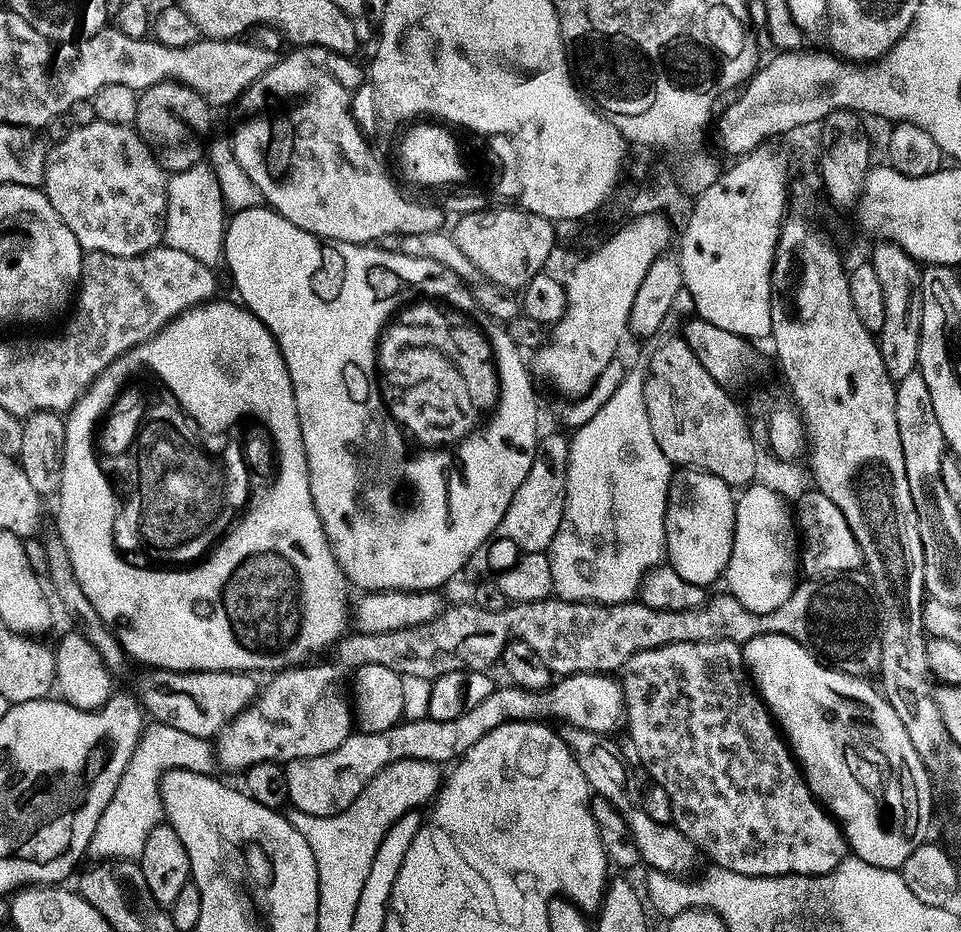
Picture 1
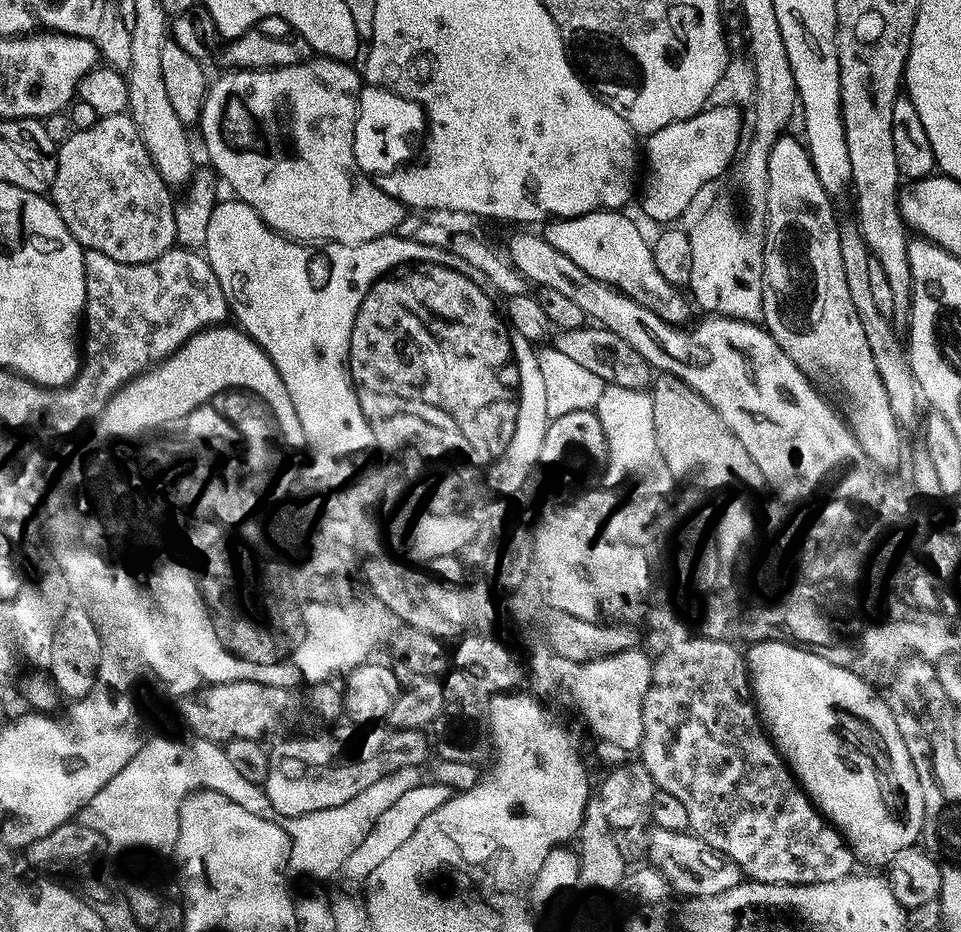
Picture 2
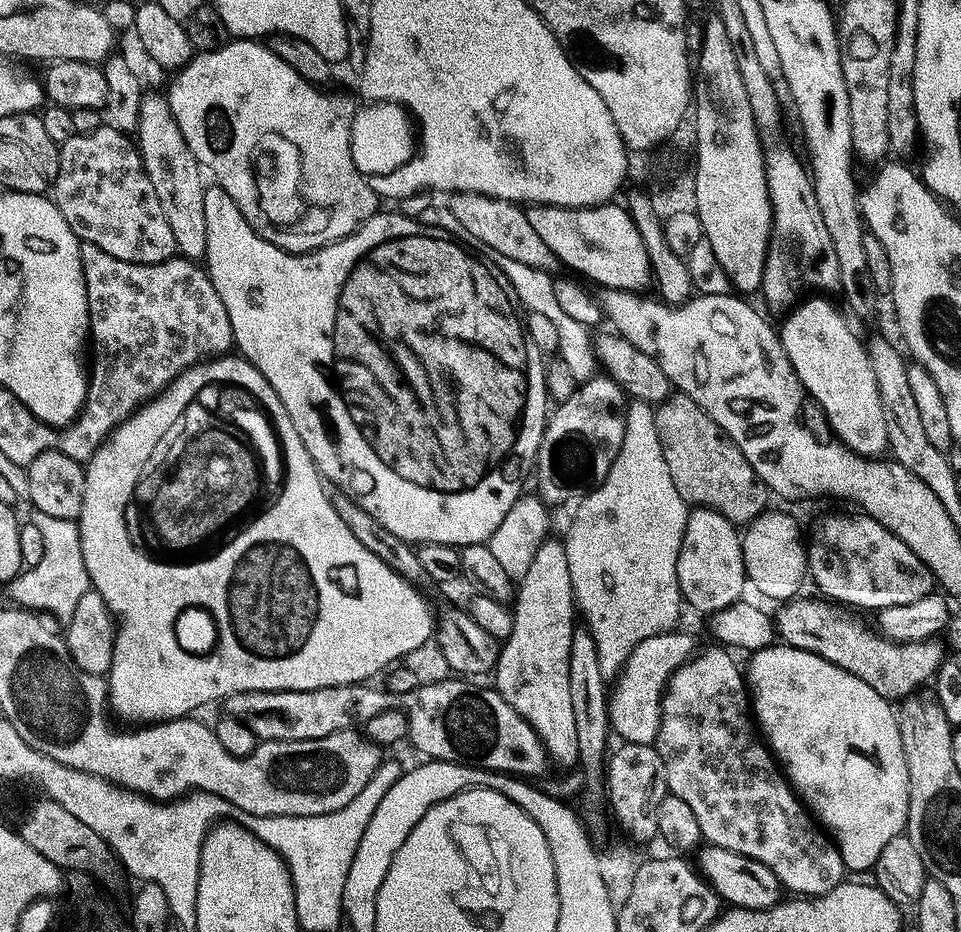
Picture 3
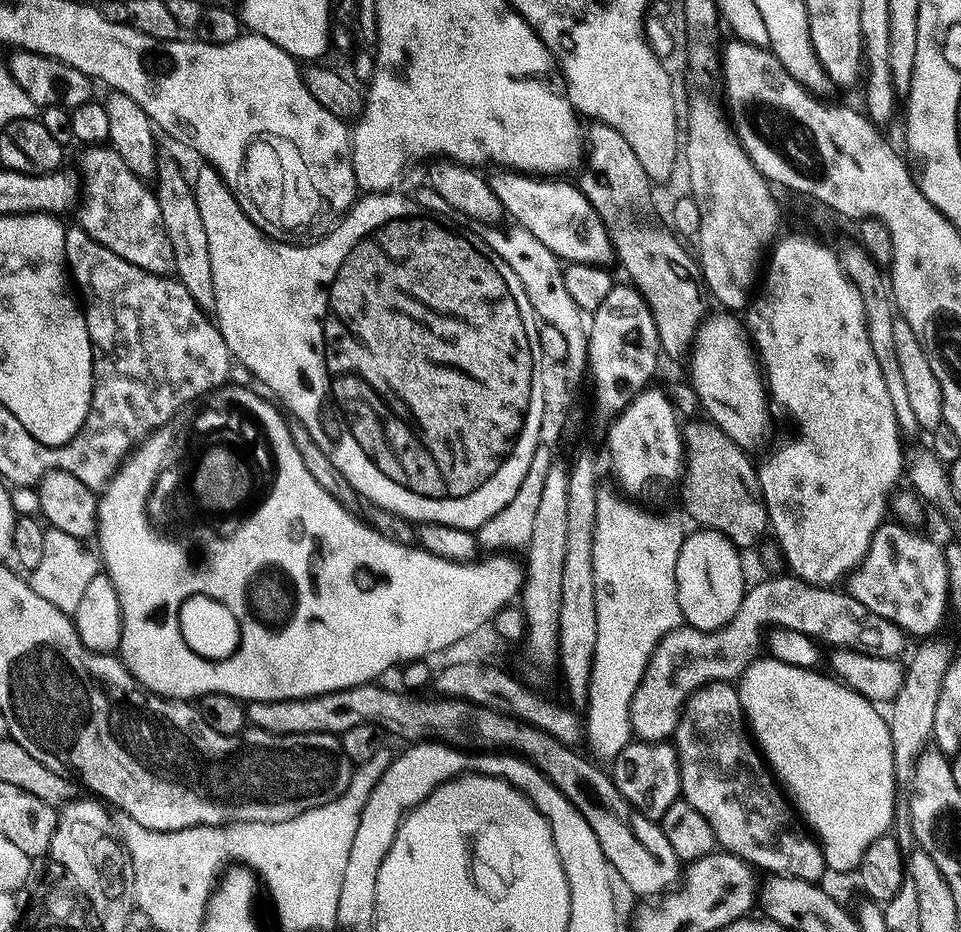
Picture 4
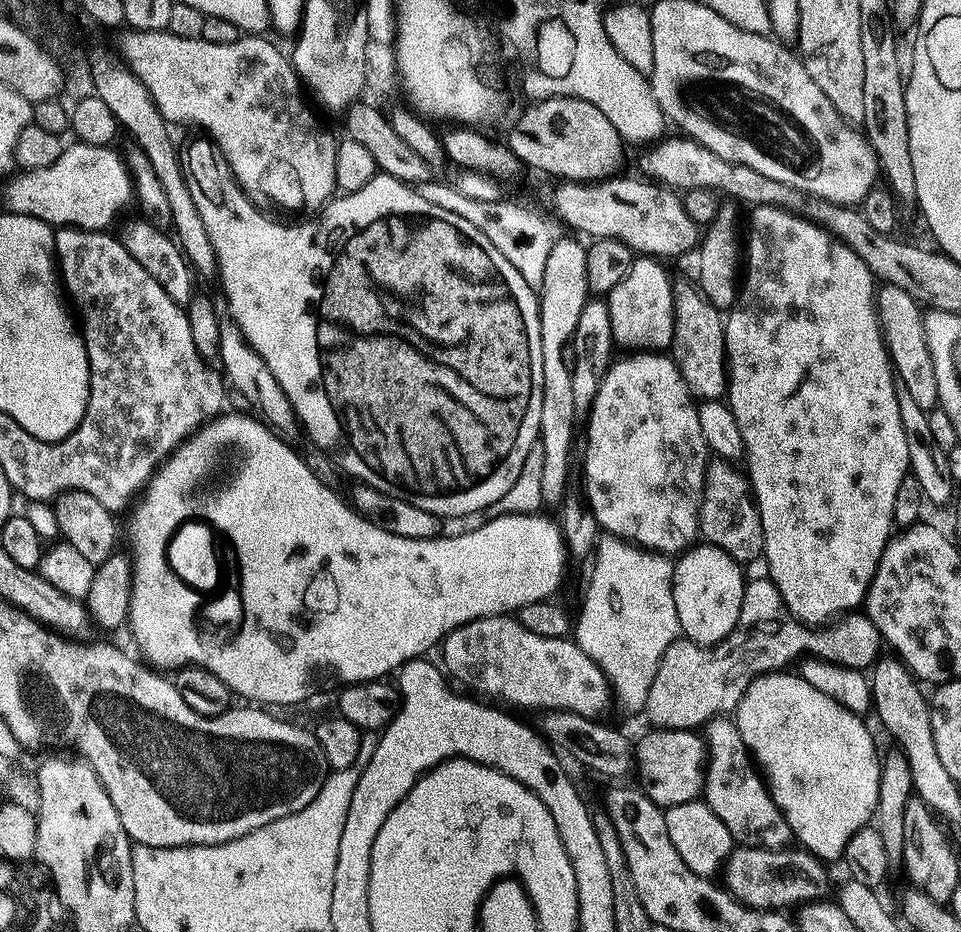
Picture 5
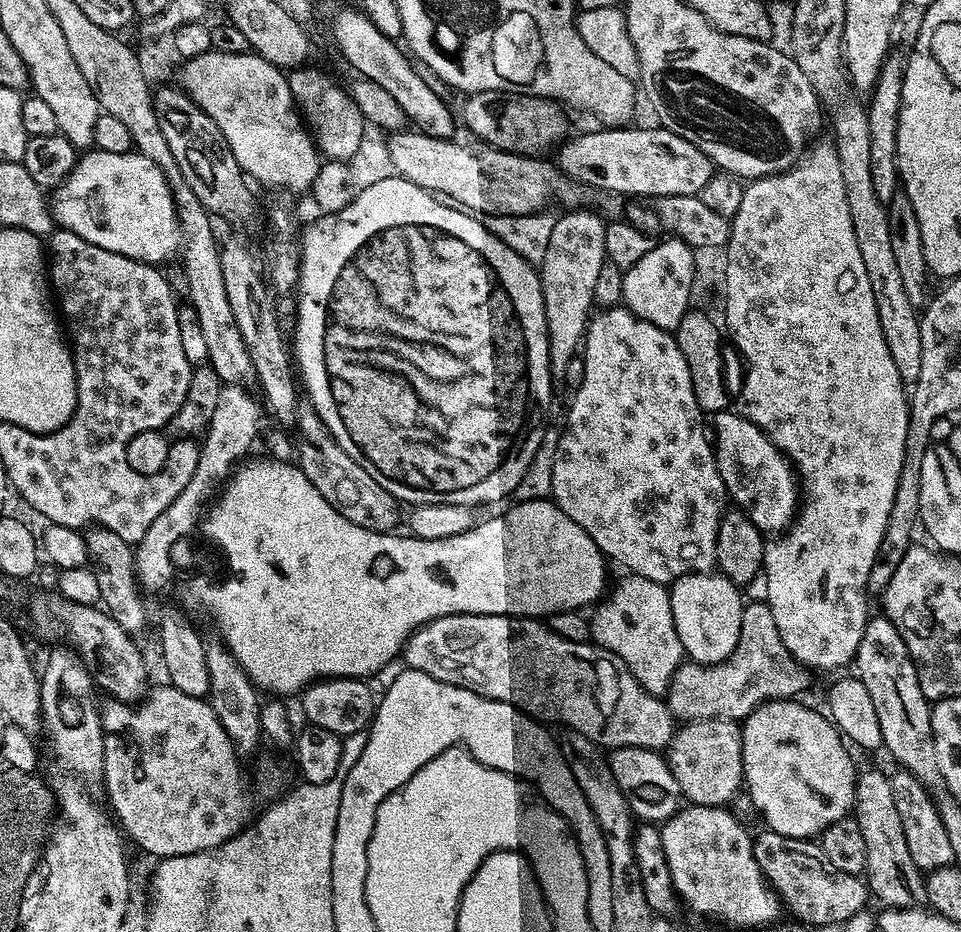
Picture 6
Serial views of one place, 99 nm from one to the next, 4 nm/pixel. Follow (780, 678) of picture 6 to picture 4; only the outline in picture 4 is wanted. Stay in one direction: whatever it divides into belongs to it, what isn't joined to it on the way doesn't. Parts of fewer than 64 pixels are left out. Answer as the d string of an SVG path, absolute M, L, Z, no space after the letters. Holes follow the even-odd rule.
M783 574L777 580L764 580L747 589L744 593L744 605L738 610L738 614L729 622L728 627L721 628L719 632L703 632L697 628L681 626L675 628L666 639L657 646L652 656L650 666L642 678L642 686L638 686L638 694L634 694L634 702L630 706L630 718L632 719L632 735L637 741L646 744L662 744L671 741L675 737L680 719L684 713L684 707L688 705L688 699L698 690L702 690L707 684L730 684L739 681L744 671L761 659L760 647L765 647L767 630L789 628L795 632L801 632L813 638L819 638L823 644L832 644L833 649L848 649L870 655L878 659L899 661L900 655L908 648L910 637L902 631L894 622L886 618L878 618L862 602L855 600L844 590L832 588L815 588L812 584L804 584L791 574Z

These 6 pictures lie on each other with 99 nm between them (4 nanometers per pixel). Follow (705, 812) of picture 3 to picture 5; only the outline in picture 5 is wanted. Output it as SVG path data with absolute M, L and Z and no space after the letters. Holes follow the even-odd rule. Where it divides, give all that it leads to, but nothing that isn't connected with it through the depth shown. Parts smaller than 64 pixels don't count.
M735 719L713 720L706 728L708 762L704 778L703 799L726 822L733 841L749 848L787 849L794 837L780 807L774 802L768 785L748 751L746 742L738 730Z

